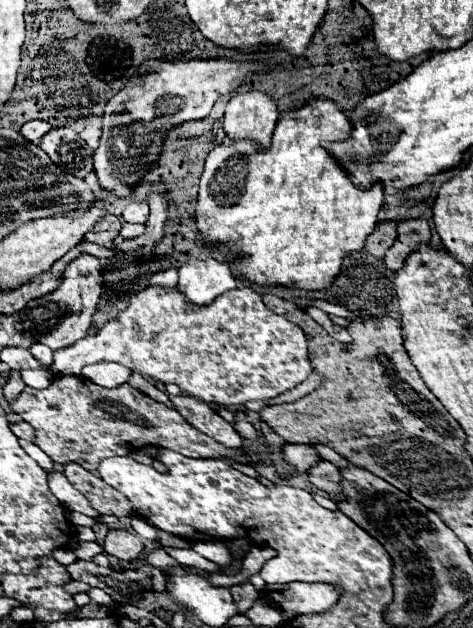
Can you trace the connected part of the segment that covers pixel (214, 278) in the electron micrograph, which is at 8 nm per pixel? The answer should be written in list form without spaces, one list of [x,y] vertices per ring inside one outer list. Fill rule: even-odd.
[[[192,257],[178,269],[178,273],[178,289],[182,289],[186,299],[194,301],[196,305],[210,303],[214,297],[238,287],[230,263],[220,263],[218,259],[202,261],[198,257]]]

